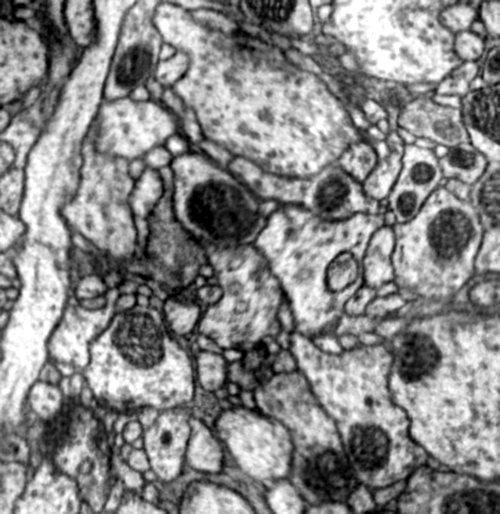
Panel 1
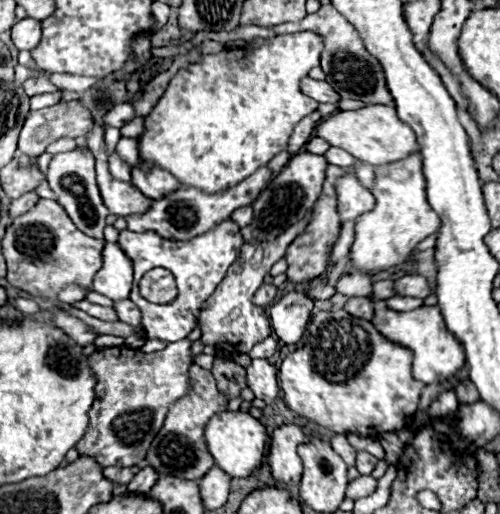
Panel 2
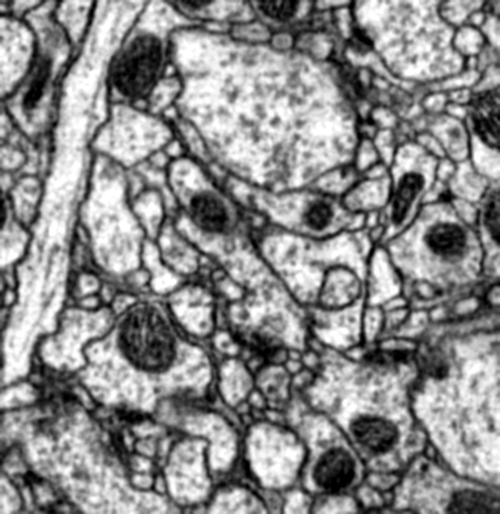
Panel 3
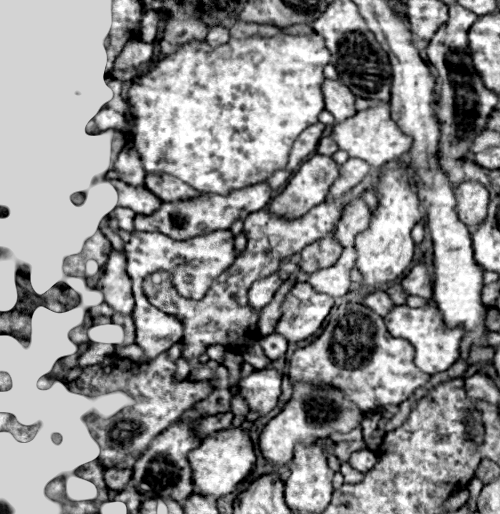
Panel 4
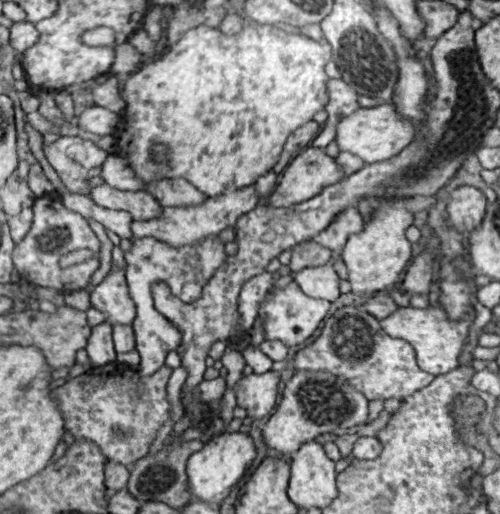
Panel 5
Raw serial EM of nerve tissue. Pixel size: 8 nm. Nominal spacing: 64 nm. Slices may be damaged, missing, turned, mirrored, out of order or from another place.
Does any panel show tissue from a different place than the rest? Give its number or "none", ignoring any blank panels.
none

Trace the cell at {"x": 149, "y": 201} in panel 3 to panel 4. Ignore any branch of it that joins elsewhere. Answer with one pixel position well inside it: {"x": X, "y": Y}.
{"x": 355, "y": 214}

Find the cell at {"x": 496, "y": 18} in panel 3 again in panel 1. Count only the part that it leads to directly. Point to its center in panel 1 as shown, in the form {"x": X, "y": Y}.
{"x": 494, "y": 15}

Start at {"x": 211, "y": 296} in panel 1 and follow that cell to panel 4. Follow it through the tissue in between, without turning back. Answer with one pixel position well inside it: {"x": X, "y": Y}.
{"x": 259, "y": 293}

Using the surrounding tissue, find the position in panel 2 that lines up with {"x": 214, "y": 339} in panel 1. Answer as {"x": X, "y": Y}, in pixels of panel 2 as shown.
{"x": 259, "y": 342}

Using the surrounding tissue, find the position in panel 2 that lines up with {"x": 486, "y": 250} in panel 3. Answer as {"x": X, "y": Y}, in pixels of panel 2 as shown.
{"x": 0, "y": 250}

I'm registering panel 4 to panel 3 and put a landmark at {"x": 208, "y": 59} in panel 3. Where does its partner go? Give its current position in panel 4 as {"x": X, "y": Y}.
{"x": 291, "y": 59}

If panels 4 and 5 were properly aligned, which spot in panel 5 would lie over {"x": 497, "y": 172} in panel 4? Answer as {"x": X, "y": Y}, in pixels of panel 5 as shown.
{"x": 496, "y": 171}

